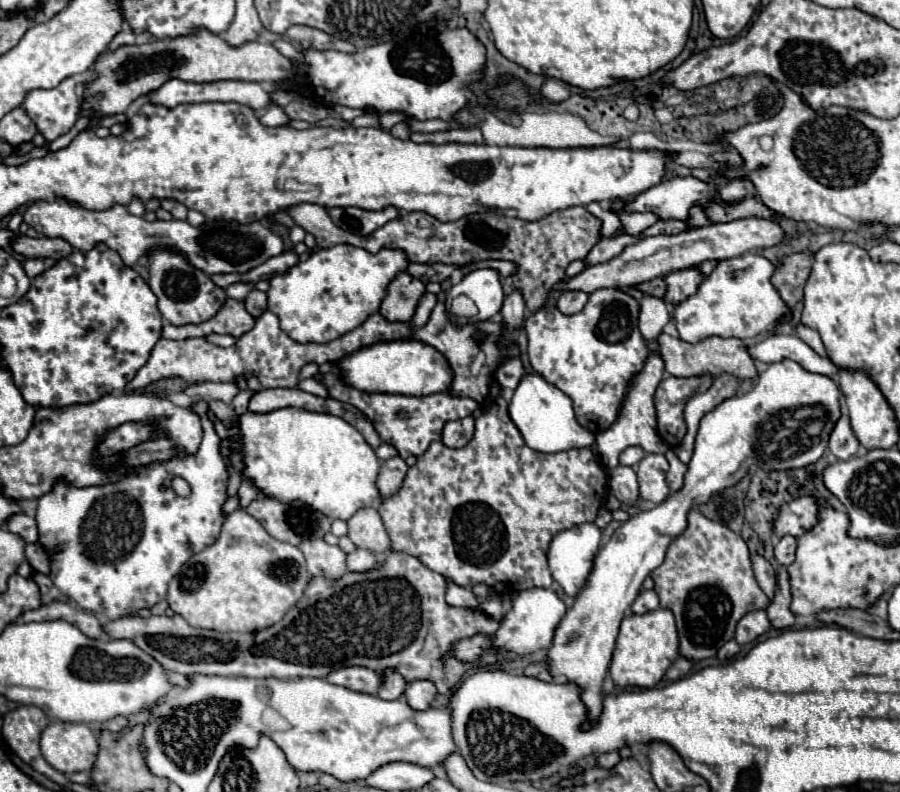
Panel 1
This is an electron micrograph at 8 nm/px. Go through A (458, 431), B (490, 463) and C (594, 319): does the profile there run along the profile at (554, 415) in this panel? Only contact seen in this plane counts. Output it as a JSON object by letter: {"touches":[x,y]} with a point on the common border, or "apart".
{"A":"apart","B":{"touches":[536,449]},"C":{"touches":[569,399]}}

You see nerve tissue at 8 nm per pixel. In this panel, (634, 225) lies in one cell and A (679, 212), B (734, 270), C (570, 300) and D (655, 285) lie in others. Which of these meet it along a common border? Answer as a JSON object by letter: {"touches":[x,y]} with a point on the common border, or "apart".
{"A":{"touches":[643,212]},"B":"apart","C":"apart","D":"apart"}

